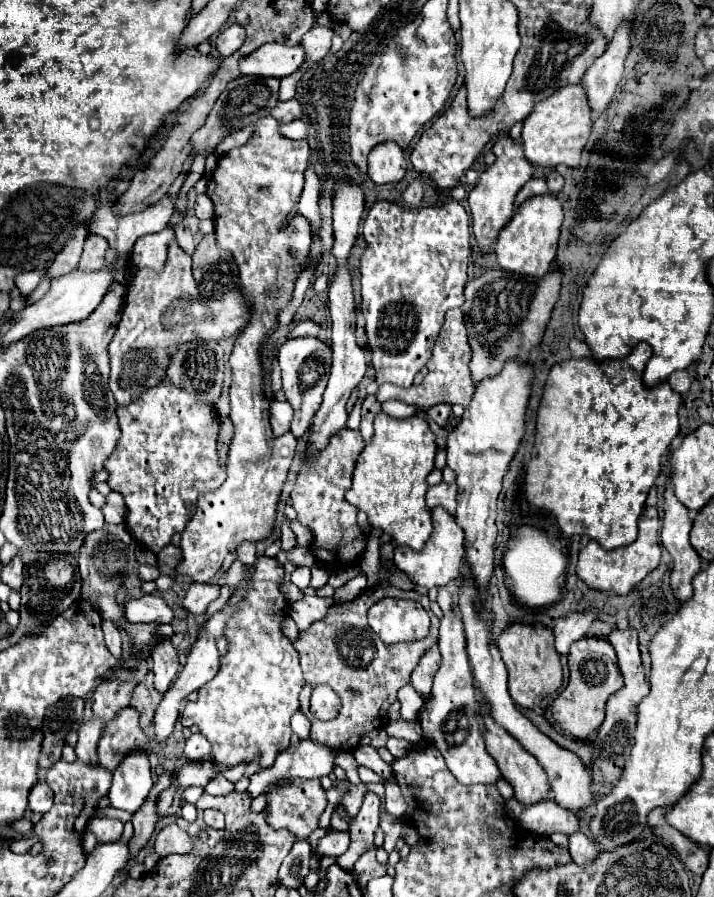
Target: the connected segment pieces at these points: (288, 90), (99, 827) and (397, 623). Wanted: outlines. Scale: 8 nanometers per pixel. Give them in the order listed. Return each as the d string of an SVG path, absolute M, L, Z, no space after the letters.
M299 69L297 73L293 73L293 75L289 75L289 77L285 77L285 79L281 79L281 89L279 89L279 101L287 101L287 99L293 99L295 97L295 85L297 85L297 81L301 79L301 75L303 75L303 69Z
M103 817L103 819L91 819L91 831L99 837L99 843L109 843L109 841L115 841L119 839L119 835L123 833L123 823L119 819L109 819L109 817Z
M384 598L369 609L367 619L388 645L421 640L429 633L429 615L417 601Z

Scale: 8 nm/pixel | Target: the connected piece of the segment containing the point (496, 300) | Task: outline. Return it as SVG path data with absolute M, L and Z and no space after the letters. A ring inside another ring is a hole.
M561 267L543 277L529 277L503 269L491 269L467 283L467 301L461 309L465 311L465 327L473 349L471 373L475 383L497 375L503 363L511 357L517 357L521 361L529 357L529 351L541 341L543 331L549 323L551 309L559 299L561 277Z

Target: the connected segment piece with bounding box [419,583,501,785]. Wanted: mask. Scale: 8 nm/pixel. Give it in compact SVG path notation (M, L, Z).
M449 583L445 587L439 587L437 603L443 609L441 617L441 629L439 629L439 649L443 655L441 667L433 681L431 699L423 705L419 719L425 739L429 739L443 755L449 771L455 775L455 779L463 785L473 783L497 783L501 779L501 771L497 763L487 755L485 743L481 739L479 723L481 717L475 713L479 711L479 701L475 697L473 689L473 675L471 665L465 649L465 635L463 635L463 623L461 615L457 611L457 595L455 595L455 583Z

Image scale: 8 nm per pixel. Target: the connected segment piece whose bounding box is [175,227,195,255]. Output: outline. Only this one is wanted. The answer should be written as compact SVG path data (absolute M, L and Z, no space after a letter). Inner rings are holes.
M185 227L181 233L175 233L177 235L177 241L179 241L179 245L191 255L193 251L195 251L195 241L193 241L193 235L191 235L191 231ZM185 231L185 233L183 233Z

